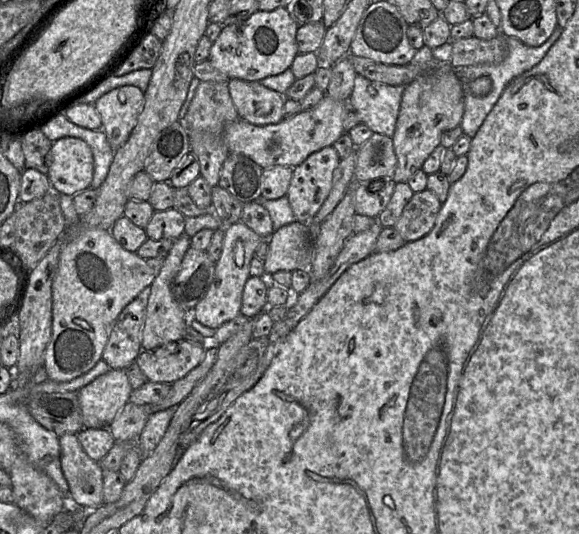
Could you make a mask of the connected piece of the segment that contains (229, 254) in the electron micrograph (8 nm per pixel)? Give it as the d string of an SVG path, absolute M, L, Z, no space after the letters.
M241 222L224 228L224 240L220 258L216 262L215 274L205 297L194 307L190 316L200 324L217 329L225 322L240 314L242 294L246 281L250 277L250 261L255 249L265 240Z

